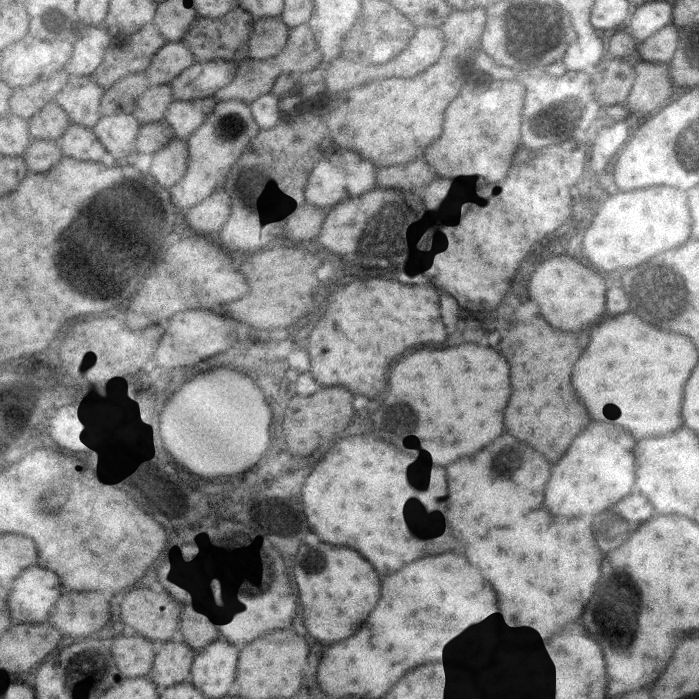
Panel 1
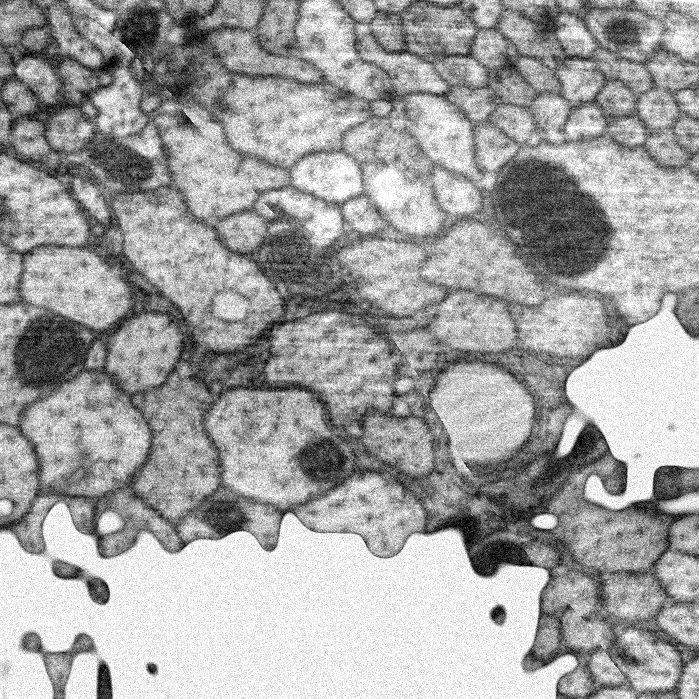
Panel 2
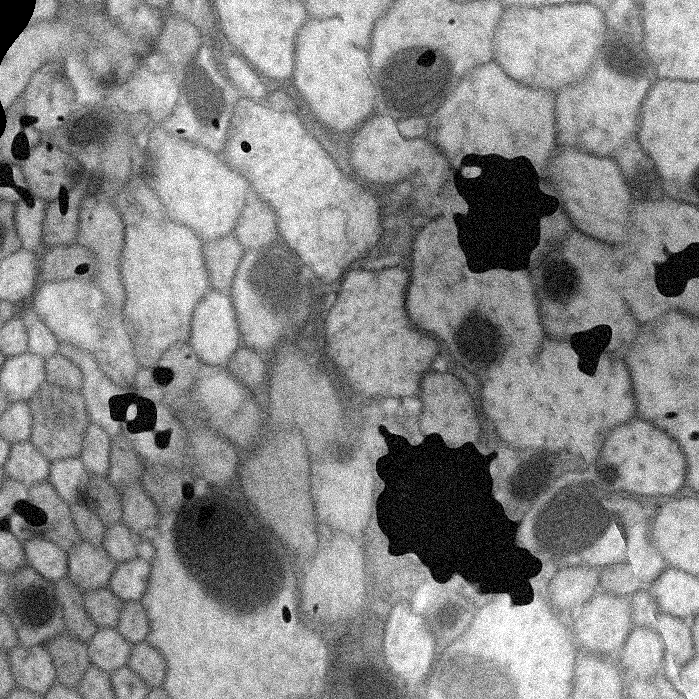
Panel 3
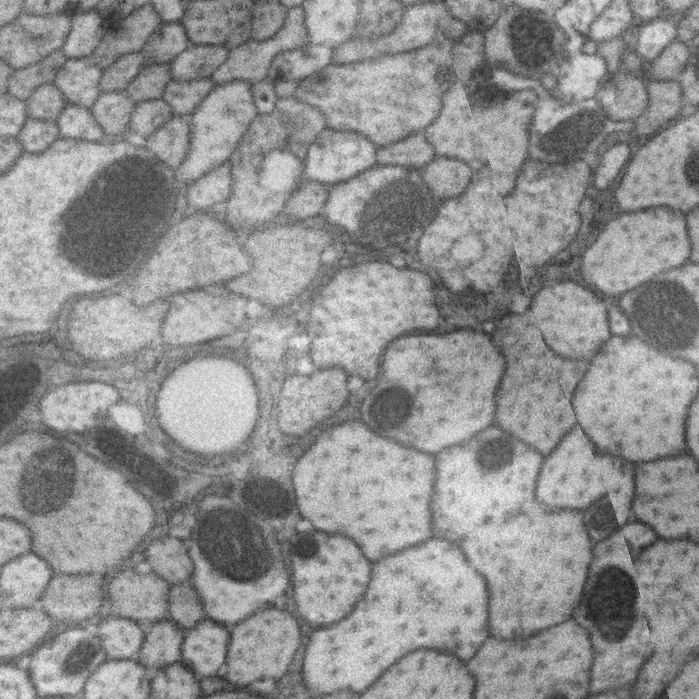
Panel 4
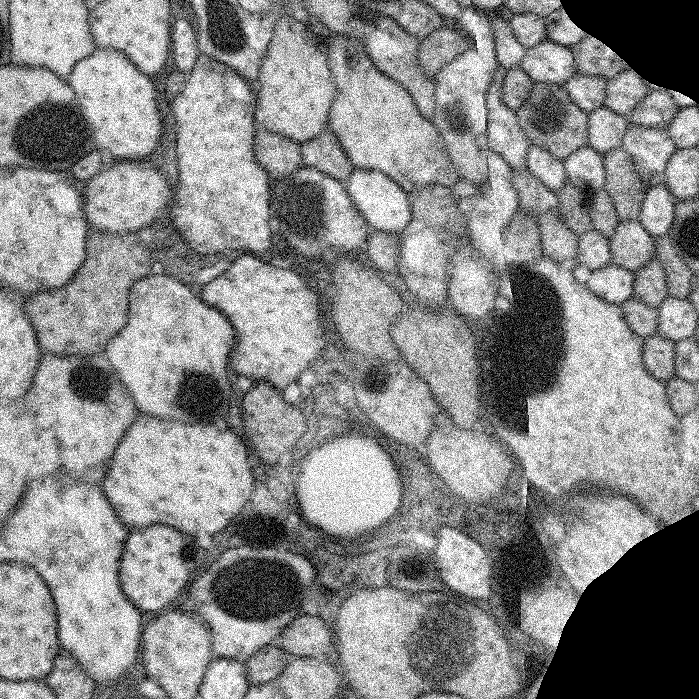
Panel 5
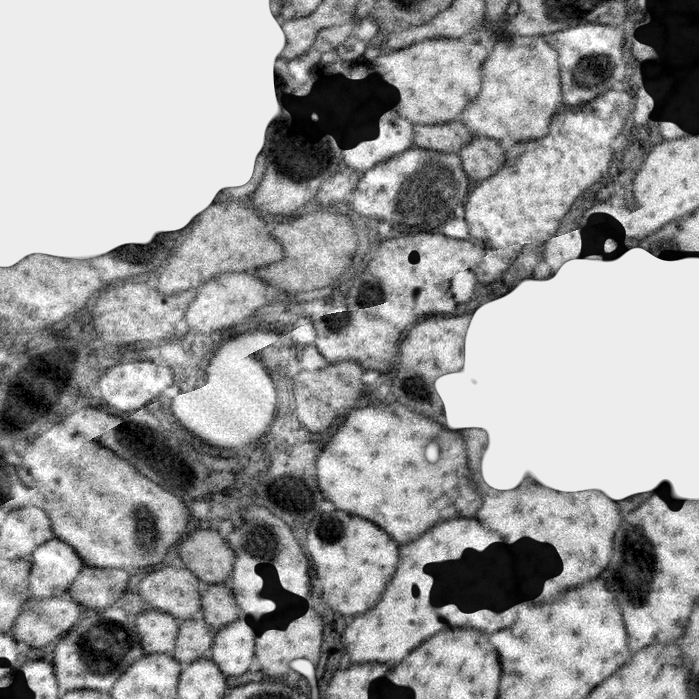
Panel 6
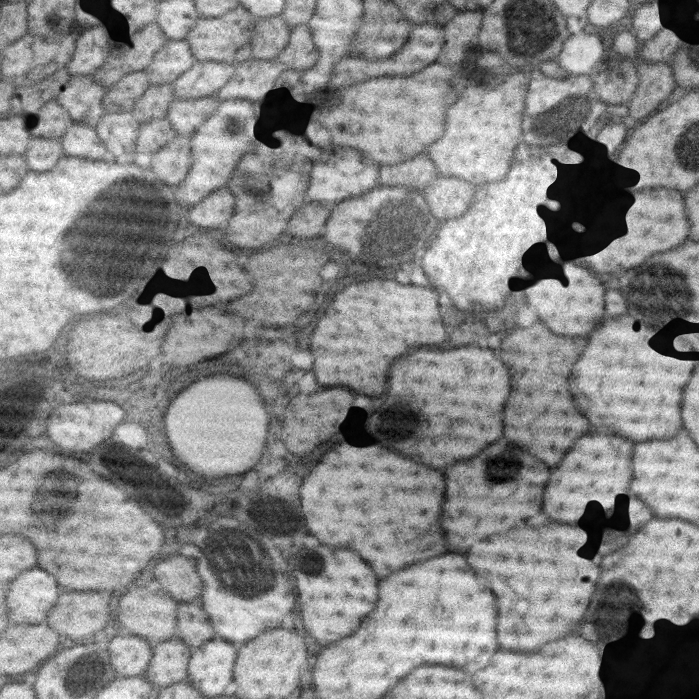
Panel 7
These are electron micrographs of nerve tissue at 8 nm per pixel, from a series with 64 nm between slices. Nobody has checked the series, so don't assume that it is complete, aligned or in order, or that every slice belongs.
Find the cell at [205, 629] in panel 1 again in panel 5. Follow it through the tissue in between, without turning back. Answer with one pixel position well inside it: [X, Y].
[267, 664]

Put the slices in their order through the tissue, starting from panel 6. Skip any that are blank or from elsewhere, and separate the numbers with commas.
6, 1, 7, 4, 2, 3, 5

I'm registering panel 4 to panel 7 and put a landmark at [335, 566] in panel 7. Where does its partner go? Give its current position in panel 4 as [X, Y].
[329, 548]

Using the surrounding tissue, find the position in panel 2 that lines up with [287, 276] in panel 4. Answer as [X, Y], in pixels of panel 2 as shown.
[391, 292]

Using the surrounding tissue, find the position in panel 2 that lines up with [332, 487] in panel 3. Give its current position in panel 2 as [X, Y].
[468, 311]

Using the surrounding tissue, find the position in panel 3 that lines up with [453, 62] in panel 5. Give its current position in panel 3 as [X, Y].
[65, 280]

